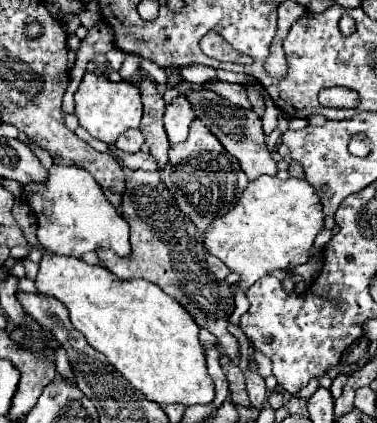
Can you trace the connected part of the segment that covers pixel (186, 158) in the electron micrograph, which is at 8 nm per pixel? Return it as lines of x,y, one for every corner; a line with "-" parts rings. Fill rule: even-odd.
191,122
189,138
181,144
171,146
169,162
163,170
163,182
171,190
175,204
191,218
191,222
203,232
215,218
221,218
235,206
239,200
239,192
243,192
249,184
245,172
239,162
223,148
223,144
199,122

